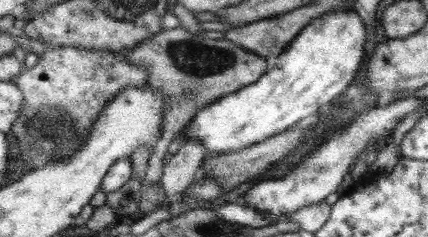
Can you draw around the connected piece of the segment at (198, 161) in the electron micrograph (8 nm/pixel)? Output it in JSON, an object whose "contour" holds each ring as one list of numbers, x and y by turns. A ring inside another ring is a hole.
{"contour":[[188,140,165,162,160,182,164,184,167,201,180,199,184,189,188,188,197,176,202,175,207,153,206,146,200,140]]}

